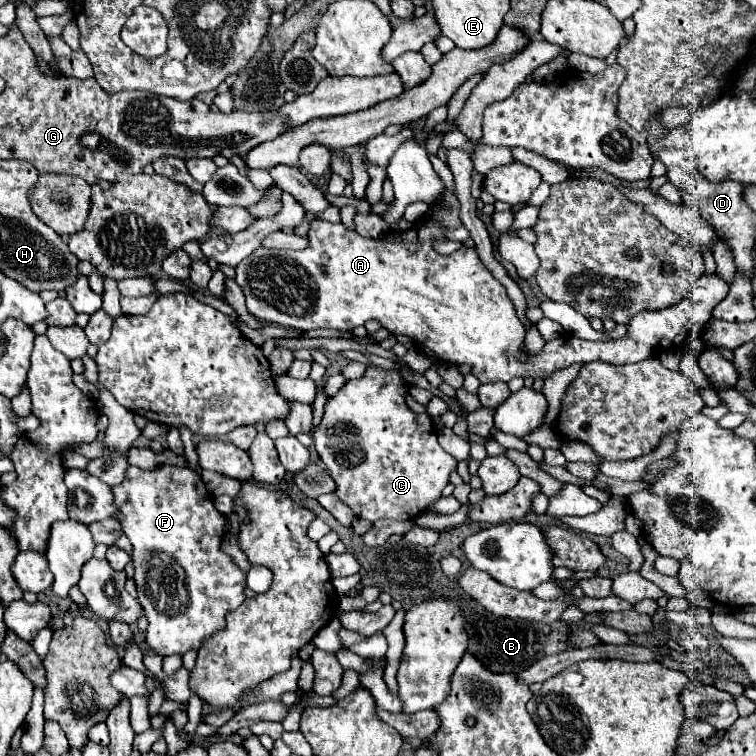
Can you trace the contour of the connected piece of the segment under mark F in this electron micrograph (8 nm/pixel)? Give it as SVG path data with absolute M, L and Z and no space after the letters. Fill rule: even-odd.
M128 467L126 471L126 479L124 483L120 483L118 487L112 487L112 495L114 495L114 507L118 507L118 511L114 513L114 519L122 525L124 535L130 539L132 543L132 565L134 565L134 581L136 581L136 589L138 589L138 601L144 607L146 619L148 619L148 631L146 631L146 641L148 645L158 653L158 655L184 655L188 649L200 649L202 641L210 635L214 635L216 631L224 629L226 625L226 613L234 611L236 607L242 605L242 601L246 599L244 589L246 589L246 573L234 563L234 559L230 555L226 555L220 547L222 543L222 535L224 535L224 527L226 527L226 517L222 513L216 511L212 497L208 493L208 489L204 487L202 479L198 473L192 473L190 469L180 469L180 467L156 467L152 471L144 471L138 467Z

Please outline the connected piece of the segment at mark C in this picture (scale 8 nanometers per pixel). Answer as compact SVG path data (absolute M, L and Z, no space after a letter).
M372 367L372 369L366 369L366 375L362 379L356 379L356 381L348 381L334 397L328 399L326 403L326 411L324 411L324 419L322 423L318 425L318 429L314 431L314 445L316 445L316 451L322 459L322 463L326 465L326 469L330 471L330 477L336 481L336 495L340 501L344 501L356 517L362 517L362 519L368 519L368 521L378 521L382 517L388 517L388 519L398 519L398 521L406 521L406 519L414 519L418 517L432 501L436 501L438 497L442 497L442 489L448 485L448 479L450 479L450 473L456 469L456 459L452 455L448 455L440 445L438 445L438 439L436 439L436 429L432 425L432 419L428 415L418 415L414 411L408 409L404 397L406 397L406 383L404 379L396 373L396 371L384 371L384 369L378 369L378 367Z

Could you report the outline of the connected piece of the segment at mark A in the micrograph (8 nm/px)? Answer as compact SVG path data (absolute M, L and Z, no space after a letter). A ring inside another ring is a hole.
M446 191L442 199L444 209L430 209L426 215L426 225L422 225L424 239L418 239L418 227L412 227L404 233L386 233L378 239L368 239L356 235L356 231L346 229L342 223L322 223L314 221L310 229L310 247L302 251L292 249L266 249L258 247L252 255L248 255L236 267L236 283L242 287L246 297L248 311L272 323L278 323L288 329L344 329L352 331L358 325L364 325L368 319L376 319L388 329L392 335L408 335L416 341L416 345L430 357L438 361L450 361L454 365L468 363L472 365L472 373L480 379L480 383L494 383L494 381L510 381L512 377L534 377L546 379L554 371L564 369L572 363L582 365L602 359L608 363L624 365L624 363L637 363L644 361L650 355L650 347L646 343L638 343L638 335L630 335L626 331L624 337L616 341L584 341L570 333L562 333L558 339L548 341L542 353L532 355L526 363L516 359L516 353L526 351L524 345L524 327L516 317L512 301L506 295L506 289L492 277L492 273L484 267L474 247L460 247L452 255L440 255L434 251L434 239L444 239L446 227L460 227L458 199Z

